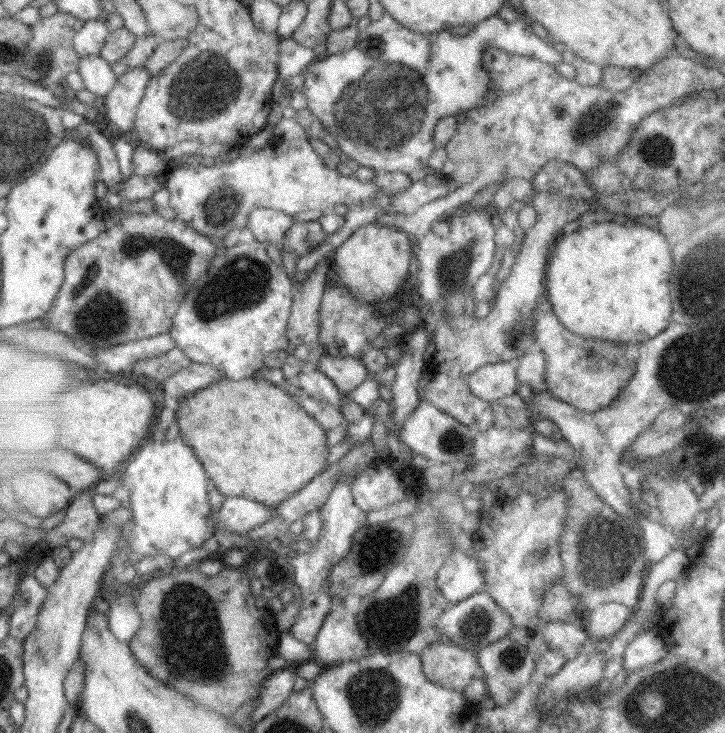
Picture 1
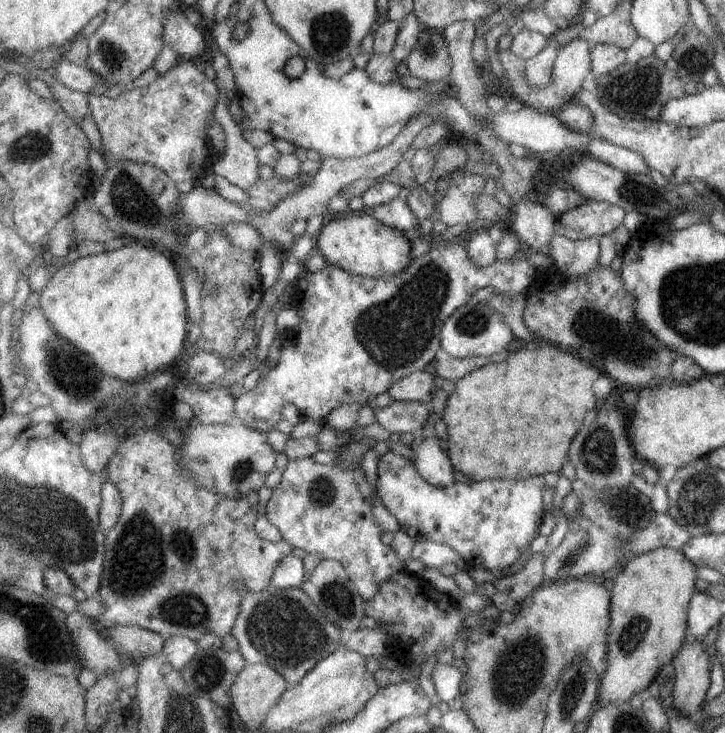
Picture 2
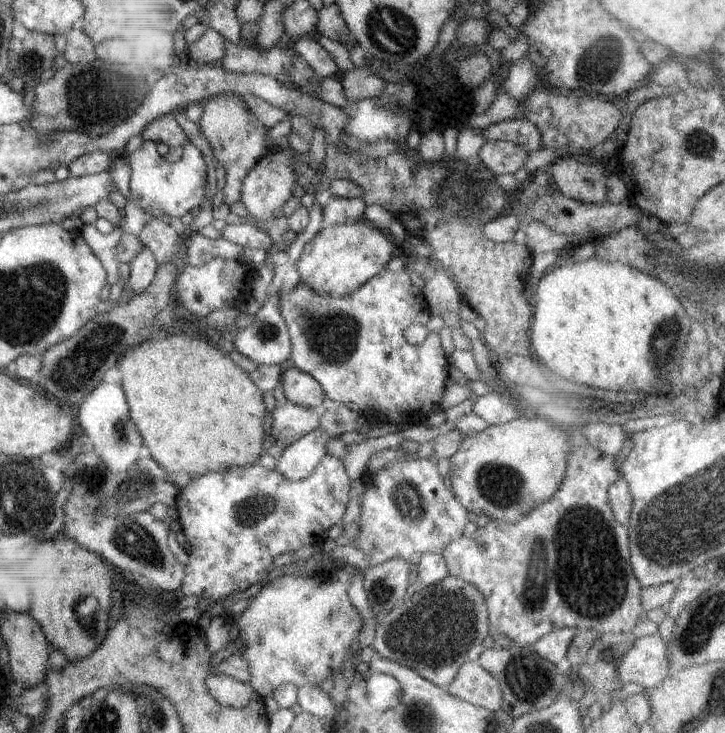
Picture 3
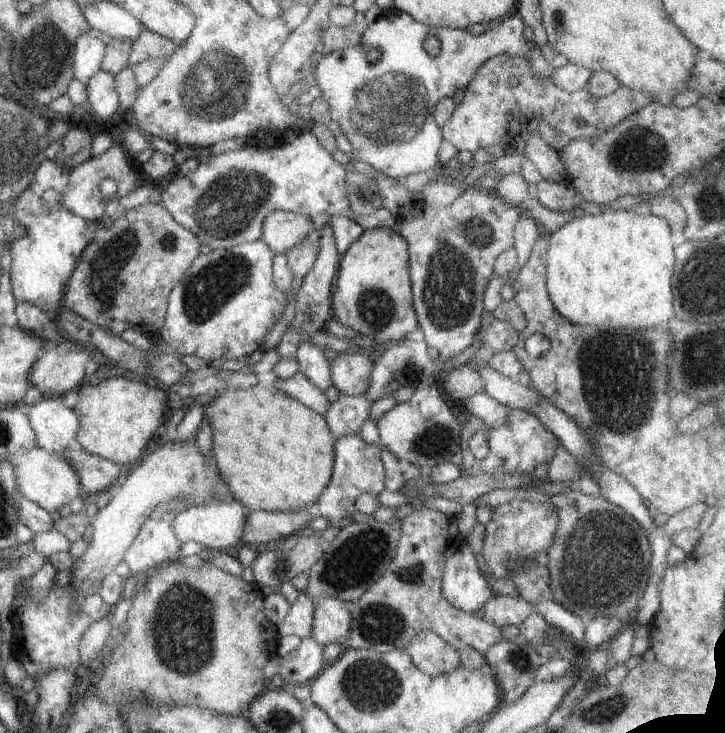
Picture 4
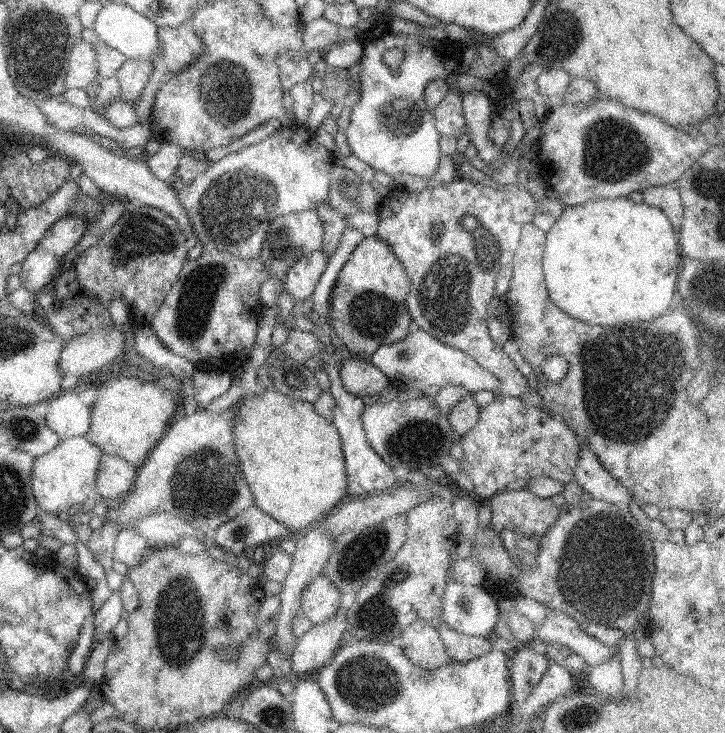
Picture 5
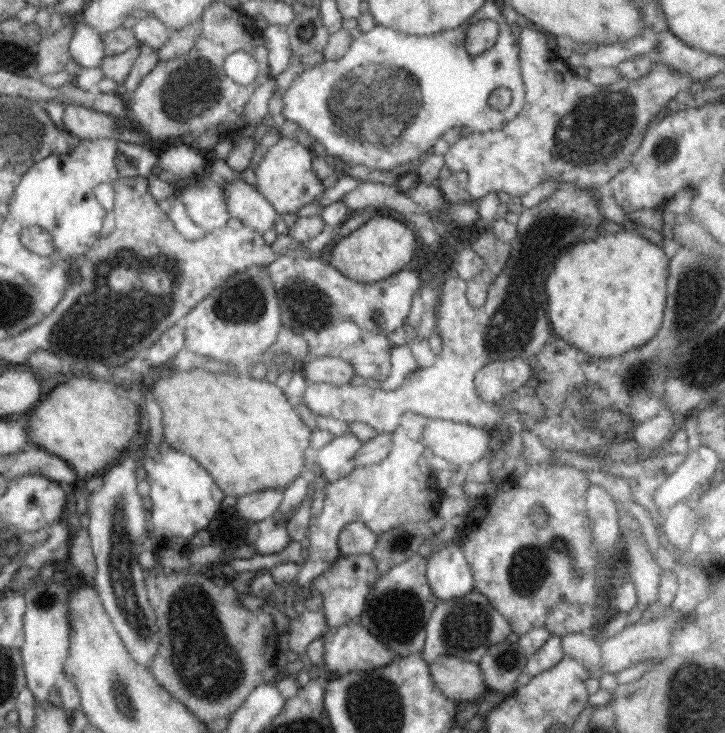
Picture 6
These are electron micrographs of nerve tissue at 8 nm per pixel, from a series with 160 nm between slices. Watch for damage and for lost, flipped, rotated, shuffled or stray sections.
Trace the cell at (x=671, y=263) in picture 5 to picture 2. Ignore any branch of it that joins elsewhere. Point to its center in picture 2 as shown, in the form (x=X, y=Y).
(x=126, y=309)

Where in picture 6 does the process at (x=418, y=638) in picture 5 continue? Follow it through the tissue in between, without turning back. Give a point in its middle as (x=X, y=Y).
(x=461, y=681)

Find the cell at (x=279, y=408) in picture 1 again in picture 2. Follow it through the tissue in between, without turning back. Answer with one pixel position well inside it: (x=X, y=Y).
(x=516, y=418)

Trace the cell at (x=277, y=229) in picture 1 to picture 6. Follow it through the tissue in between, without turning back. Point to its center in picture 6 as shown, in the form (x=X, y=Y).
(x=244, y=204)

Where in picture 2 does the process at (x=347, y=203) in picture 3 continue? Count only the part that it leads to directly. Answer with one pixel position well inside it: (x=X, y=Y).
(x=396, y=214)

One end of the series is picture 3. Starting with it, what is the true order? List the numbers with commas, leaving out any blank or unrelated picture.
3, 2, 6, 1, 4, 5

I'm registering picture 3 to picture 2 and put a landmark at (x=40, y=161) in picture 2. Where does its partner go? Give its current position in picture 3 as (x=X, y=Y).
(x=684, y=161)

